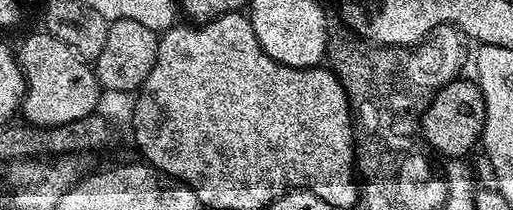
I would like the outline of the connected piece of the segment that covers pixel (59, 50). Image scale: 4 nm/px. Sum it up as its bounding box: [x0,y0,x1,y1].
[16,30,100,128]

